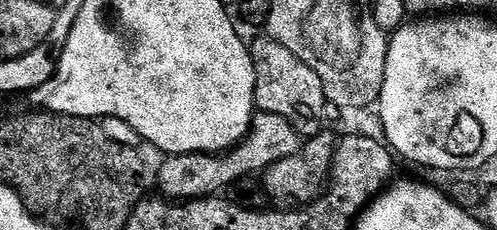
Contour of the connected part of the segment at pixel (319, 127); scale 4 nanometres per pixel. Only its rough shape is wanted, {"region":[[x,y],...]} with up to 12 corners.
{"region":[[268,34],[252,41],[256,107],[318,136],[319,74]]}

